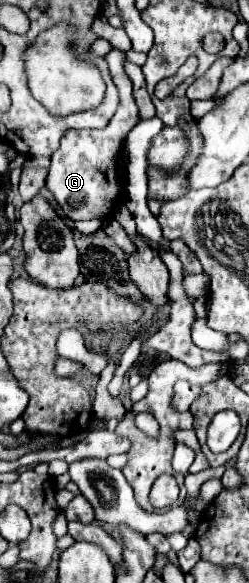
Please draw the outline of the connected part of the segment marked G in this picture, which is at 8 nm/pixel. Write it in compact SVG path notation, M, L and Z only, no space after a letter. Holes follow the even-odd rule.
M111 49L105 55L105 61L109 65L113 83L121 97L117 113L111 117L105 129L68 130L61 139L61 147L51 157L51 167L47 175L47 189L53 193L61 211L71 221L103 219L107 213L113 211L109 207L115 207L115 205L109 205L109 203L115 203L113 199L115 197L121 199L121 195L125 193L127 173L125 173L125 161L123 161L123 143L127 139L127 133L141 121L137 113L139 111L137 103L133 99L131 79L127 79L123 71L125 55L117 49ZM119 155L121 155L121 163L119 163ZM119 175L121 175L121 183L119 183Z

